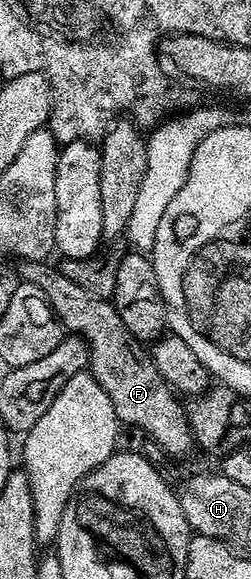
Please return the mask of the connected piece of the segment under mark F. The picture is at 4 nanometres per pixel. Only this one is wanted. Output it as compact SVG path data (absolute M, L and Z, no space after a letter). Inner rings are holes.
M20 260L17 271L22 283L37 286L37 290L49 298L49 306L53 306L53 314L64 329L86 340L91 355L89 371L97 378L101 390L109 394L109 402L113 402L119 421L152 436L160 450L171 456L187 456L196 451L195 435L189 426L184 401L167 385L165 378L161 378L150 351L125 330L125 322L121 322L114 303L77 285L51 262Z

